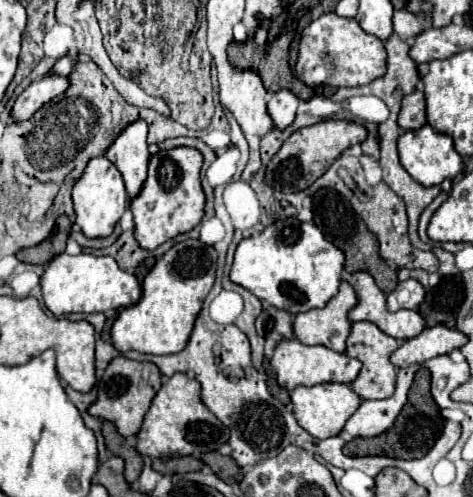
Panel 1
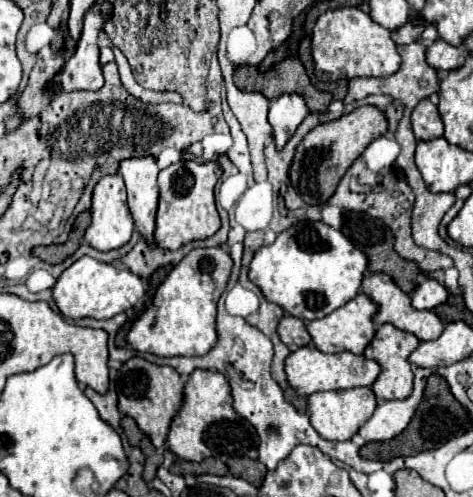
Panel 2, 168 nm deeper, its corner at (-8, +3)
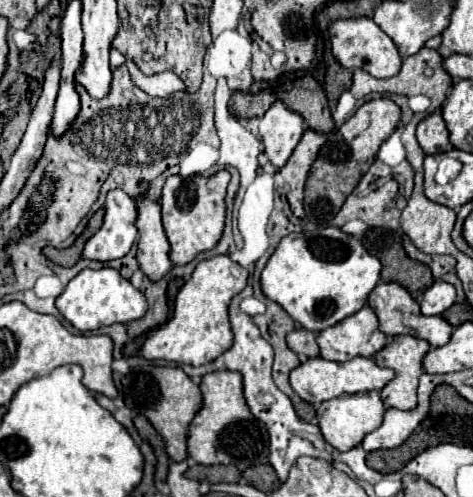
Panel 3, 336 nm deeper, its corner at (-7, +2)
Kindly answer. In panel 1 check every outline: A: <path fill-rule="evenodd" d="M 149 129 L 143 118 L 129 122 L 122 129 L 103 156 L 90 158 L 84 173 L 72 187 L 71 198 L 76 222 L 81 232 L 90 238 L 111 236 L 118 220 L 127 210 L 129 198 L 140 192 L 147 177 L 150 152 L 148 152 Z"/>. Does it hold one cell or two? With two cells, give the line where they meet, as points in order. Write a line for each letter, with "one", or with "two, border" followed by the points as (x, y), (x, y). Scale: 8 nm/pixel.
A: two, border (103, 156), (121, 173), (125, 190), (129, 197)

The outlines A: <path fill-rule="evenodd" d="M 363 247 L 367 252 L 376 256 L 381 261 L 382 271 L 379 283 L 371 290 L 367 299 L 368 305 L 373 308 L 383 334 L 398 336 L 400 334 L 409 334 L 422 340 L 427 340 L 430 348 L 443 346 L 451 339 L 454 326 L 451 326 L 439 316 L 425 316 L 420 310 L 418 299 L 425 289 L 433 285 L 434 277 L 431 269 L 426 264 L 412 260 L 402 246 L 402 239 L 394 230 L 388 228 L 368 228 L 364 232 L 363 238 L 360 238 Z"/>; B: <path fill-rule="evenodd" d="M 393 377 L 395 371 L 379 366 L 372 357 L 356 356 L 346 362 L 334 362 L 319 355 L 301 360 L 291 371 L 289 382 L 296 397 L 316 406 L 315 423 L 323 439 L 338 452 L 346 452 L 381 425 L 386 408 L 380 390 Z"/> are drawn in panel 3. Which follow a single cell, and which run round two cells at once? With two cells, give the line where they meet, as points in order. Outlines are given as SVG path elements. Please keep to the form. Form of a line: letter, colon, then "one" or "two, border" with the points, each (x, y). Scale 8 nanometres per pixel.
A: two, border (380, 281), (395, 281), (402, 285), (416, 300)
B: two, border (379, 392), (370, 390), (337, 395), (324, 399), (316, 406)

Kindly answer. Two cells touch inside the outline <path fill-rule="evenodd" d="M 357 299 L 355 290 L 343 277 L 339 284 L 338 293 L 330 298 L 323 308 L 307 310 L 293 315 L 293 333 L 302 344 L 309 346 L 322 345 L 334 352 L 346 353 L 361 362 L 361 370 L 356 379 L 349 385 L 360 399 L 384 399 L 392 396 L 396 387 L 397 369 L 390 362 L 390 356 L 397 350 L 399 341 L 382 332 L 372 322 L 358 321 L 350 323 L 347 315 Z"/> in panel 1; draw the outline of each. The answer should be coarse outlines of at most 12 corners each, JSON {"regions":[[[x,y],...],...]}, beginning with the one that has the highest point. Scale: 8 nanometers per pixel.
{"regions":[[[343,277],[323,308],[293,315],[294,337],[345,353],[355,290]],[[372,322],[351,323],[345,353],[361,362],[349,385],[360,399],[396,387],[399,341]]]}

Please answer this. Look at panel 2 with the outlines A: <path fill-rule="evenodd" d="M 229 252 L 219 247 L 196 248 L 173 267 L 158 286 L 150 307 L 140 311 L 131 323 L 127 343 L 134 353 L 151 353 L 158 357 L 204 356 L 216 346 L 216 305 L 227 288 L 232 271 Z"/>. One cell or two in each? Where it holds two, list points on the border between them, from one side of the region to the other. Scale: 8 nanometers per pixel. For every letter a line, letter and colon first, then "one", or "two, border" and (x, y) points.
A: one

